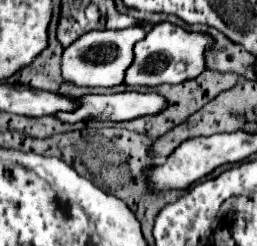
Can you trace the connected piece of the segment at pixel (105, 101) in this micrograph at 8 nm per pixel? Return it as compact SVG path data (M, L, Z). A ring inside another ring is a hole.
M120 92L110 96L82 96L80 108L74 112L60 112L56 118L60 122L80 122L80 120L134 120L140 116L152 116L154 112L164 112L168 104L164 102L164 96L156 92Z

